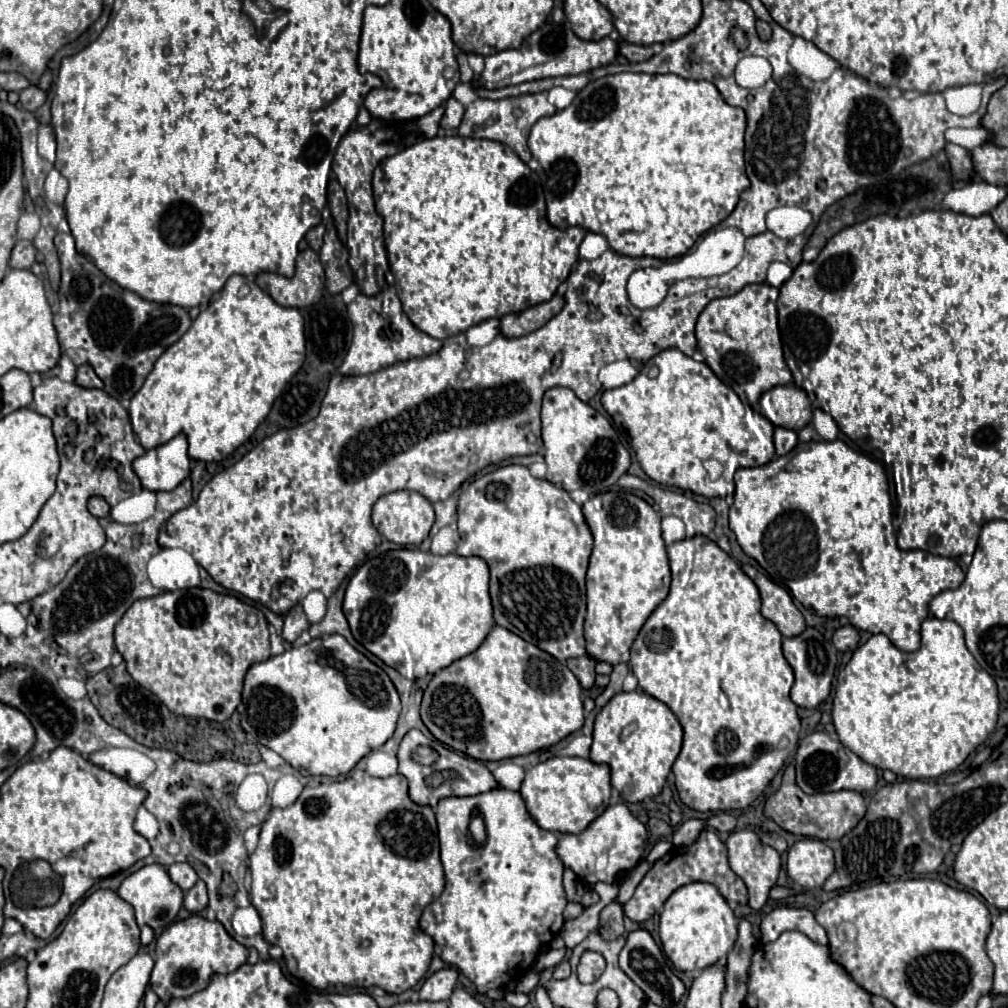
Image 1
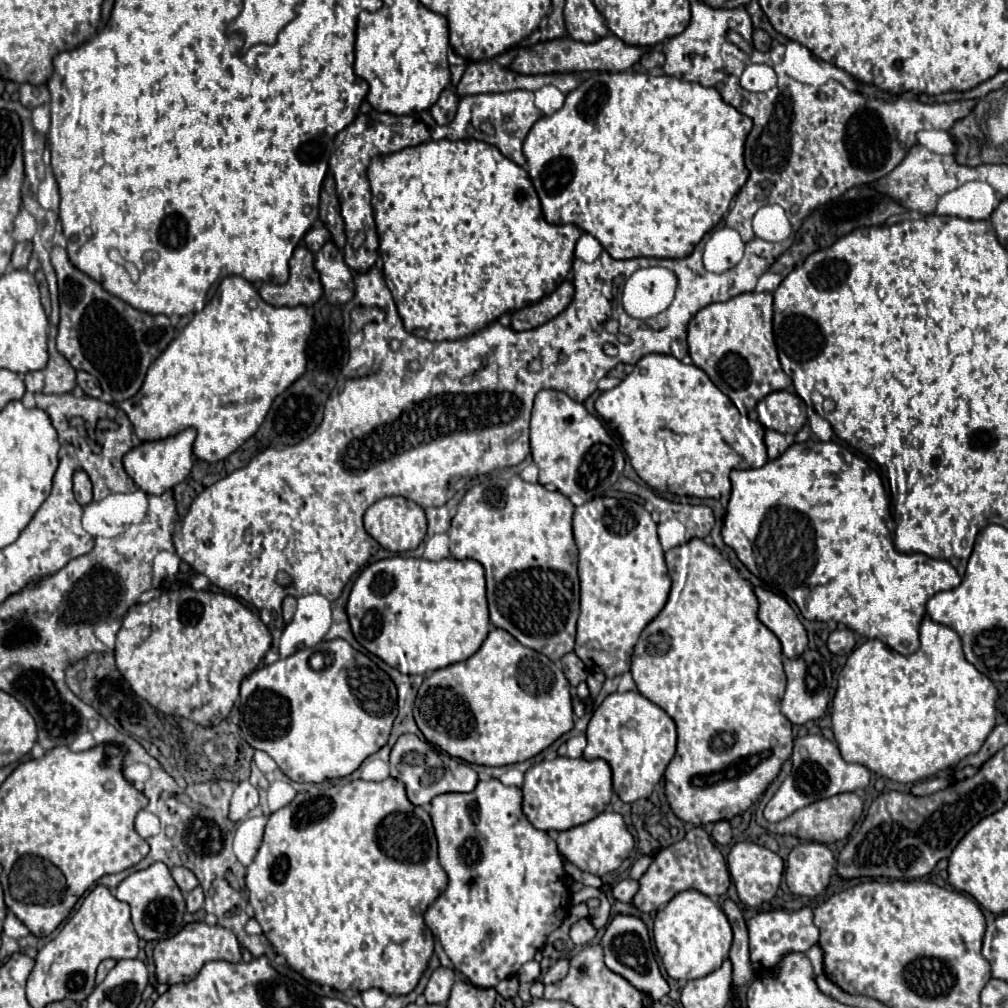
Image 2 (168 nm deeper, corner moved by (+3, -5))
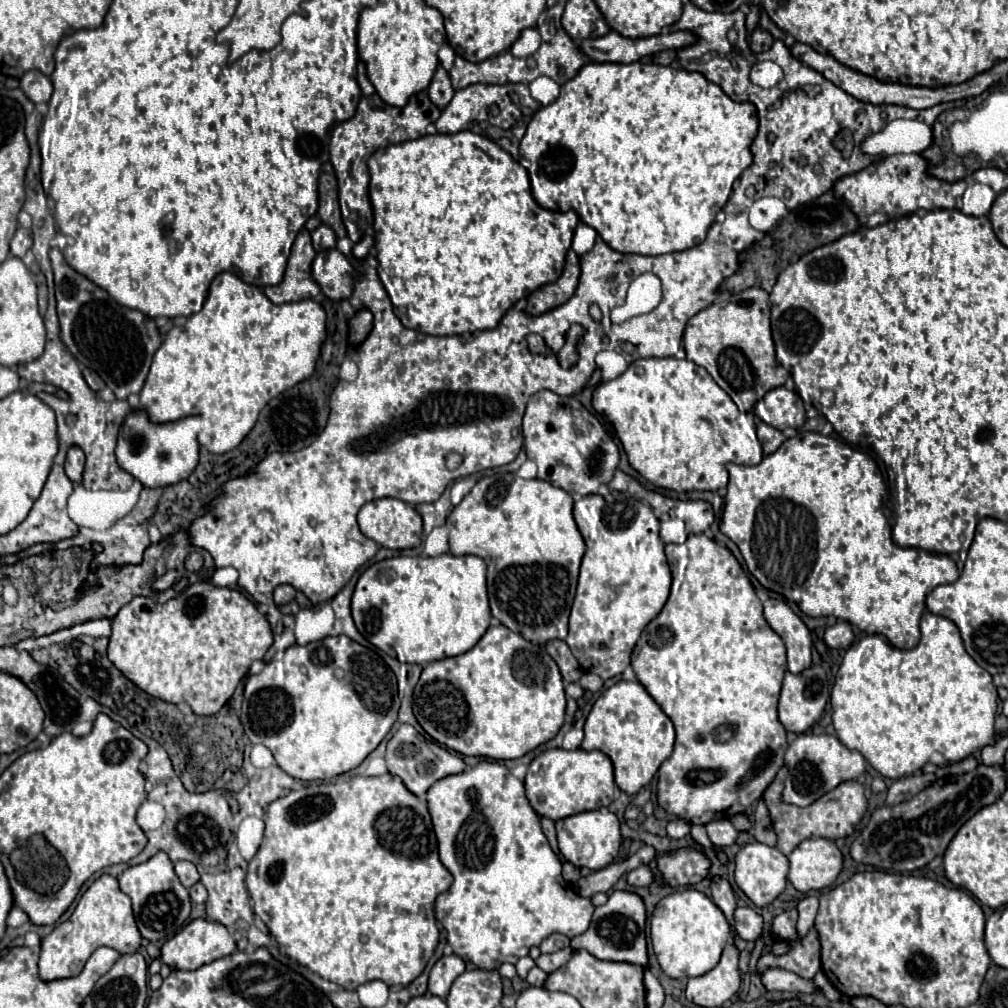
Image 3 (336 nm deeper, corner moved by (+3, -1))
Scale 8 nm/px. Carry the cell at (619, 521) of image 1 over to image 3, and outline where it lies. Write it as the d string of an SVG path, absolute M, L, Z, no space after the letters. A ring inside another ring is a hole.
M626 493L586 495L574 503L574 519L586 541L586 553L580 567L580 581L570 611L566 643L580 667L602 679L620 675L630 665L630 653L644 627L662 611L670 595L670 567L664 555L664 543L658 537L658 519L654 511Z

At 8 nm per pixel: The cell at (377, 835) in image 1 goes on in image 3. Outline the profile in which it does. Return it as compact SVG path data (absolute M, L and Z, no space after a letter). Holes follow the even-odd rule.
M380 775L380 777L352 777L350 781L344 783L310 783L308 787L300 791L290 791L286 797L278 797L268 805L266 811L266 831L264 831L264 841L260 851L254 855L254 859L248 865L248 875L246 875L246 885L250 891L250 899L254 901L254 911L256 915L268 925L270 935L276 939L276 943L288 947L288 955L296 959L298 963L306 965L320 977L352 991L362 983L380 979L388 987L392 985L402 985L406 987L412 983L426 967L428 959L432 957L440 931L436 927L436 917L434 917L434 901L440 893L448 891L452 885L452 875L450 871L440 865L438 859L438 845L436 845L436 835L432 829L432 821L426 809L426 801L412 795L396 775Z

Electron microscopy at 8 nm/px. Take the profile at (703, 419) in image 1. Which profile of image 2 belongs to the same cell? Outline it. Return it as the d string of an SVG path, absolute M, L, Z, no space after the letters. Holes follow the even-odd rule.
M672 355L642 357L620 385L604 391L596 399L596 411L620 433L625 454L634 471L660 493L674 493L676 487L690 497L729 499L732 494L729 478L732 469L762 467L769 460L764 443L765 428L758 421L740 415L736 405L708 379L702 369L696 365L684 365Z

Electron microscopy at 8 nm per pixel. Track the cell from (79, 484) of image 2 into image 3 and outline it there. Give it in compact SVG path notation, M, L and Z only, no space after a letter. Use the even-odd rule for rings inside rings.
M70 447L66 455L66 475L72 483L82 481L82 469L84 469L84 451L80 447Z

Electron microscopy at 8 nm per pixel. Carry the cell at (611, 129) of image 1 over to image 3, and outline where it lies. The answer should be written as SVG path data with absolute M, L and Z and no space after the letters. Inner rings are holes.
M586 63L562 85L554 103L536 111L520 141L520 155L530 163L530 189L544 209L574 209L618 253L664 255L706 239L734 181L752 165L750 145L756 131L756 107L732 101L696 71L654 63Z

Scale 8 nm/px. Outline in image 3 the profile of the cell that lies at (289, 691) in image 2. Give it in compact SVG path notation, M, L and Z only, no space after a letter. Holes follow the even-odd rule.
M338 635L338 637L326 637L322 641L316 641L316 643L308 643L308 645L292 645L284 651L282 657L278 659L272 659L270 663L264 665L264 669L258 673L258 675L252 675L248 681L246 681L246 687L244 687L244 703L242 703L242 715L240 715L240 721L242 721L242 727L244 727L244 733L248 735L248 739L252 743L262 743L266 745L276 763L294 779L302 779L302 781L316 781L316 779L322 779L322 781L330 781L332 777L340 775L340 773L346 773L354 767L358 767L376 747L378 743L386 737L386 733L390 731L390 727L394 725L396 717L398 717L398 709L400 709L400 699L398 699L398 685L396 685L396 675L392 673L392 669L384 663L384 659L378 655L378 651L374 649L368 649L356 641L352 641L350 637L346 635ZM312 657L318 659L318 663L312 661Z

